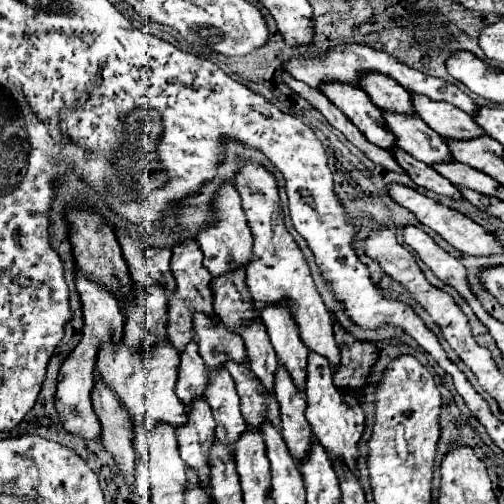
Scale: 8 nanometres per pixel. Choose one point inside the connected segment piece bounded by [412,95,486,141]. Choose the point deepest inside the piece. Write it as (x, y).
(447, 120)

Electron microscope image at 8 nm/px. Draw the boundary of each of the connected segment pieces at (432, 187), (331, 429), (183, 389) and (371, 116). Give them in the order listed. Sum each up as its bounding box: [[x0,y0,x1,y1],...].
[[392,147,462,201],[306,351,364,469],[176,339,206,403],[320,83,396,151]]

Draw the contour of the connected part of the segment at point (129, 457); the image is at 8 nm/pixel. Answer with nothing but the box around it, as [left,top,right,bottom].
[92,373,136,483]

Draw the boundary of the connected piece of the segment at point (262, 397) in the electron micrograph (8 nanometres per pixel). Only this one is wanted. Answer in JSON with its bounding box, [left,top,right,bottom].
[224,359,280,429]

